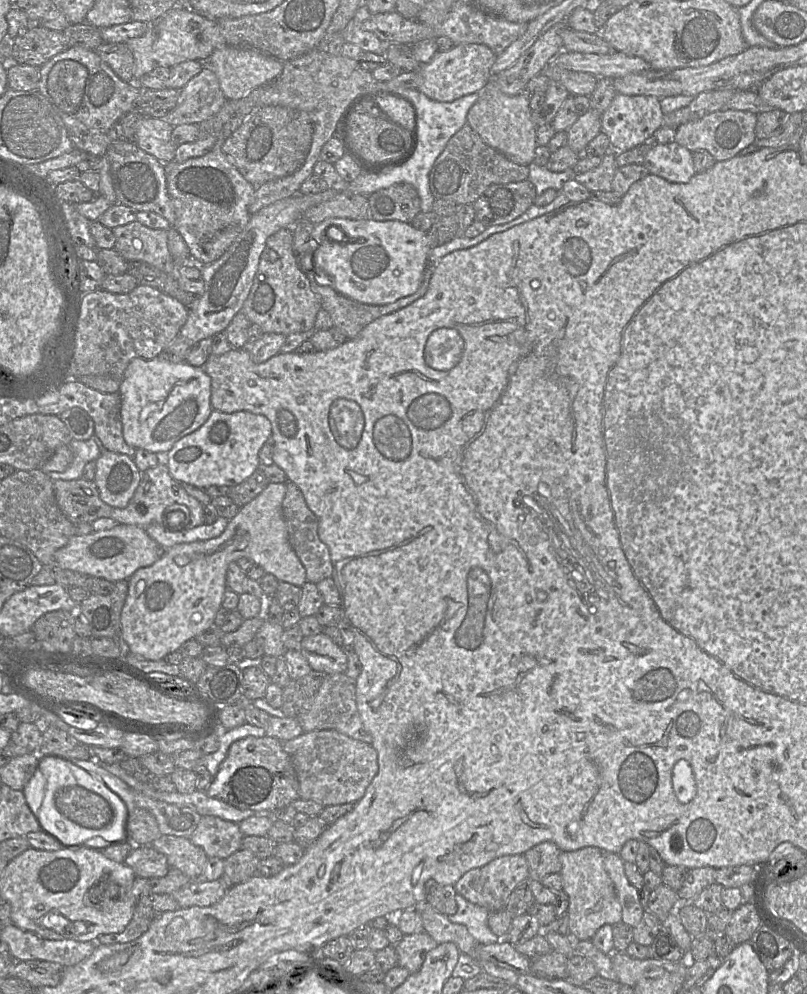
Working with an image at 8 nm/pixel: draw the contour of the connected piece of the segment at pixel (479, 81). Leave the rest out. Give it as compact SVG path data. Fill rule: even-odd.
M458 44L445 52L437 52L434 57L417 70L420 74L420 86L418 88L423 94L438 102L452 102L460 97L472 93L479 93L491 80L490 69L497 55L484 44Z

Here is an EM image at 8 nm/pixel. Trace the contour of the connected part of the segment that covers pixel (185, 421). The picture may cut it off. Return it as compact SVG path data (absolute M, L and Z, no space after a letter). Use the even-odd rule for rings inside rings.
M155 357L134 358L126 368L119 389L123 437L135 449L168 453L184 436L201 427L211 415L211 378L203 367L172 363Z

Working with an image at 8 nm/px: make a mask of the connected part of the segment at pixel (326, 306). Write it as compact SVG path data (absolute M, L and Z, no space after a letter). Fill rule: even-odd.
M428 261L419 289L414 294L387 305L360 303L340 294L332 286L319 282L317 282L319 288L313 288L313 291L321 297L321 308L329 313L333 327L350 340L372 321L394 313L422 298L428 290L434 267L435 263Z

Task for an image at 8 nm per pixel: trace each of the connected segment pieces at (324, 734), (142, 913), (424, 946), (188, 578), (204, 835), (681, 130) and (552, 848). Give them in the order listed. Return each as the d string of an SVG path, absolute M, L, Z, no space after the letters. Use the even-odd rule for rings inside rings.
M334 729L303 732L282 745L291 757L299 781L300 798L324 807L358 802L378 771L377 752L371 744Z
M137 903L133 917L125 930L118 934L104 934L97 938L97 945L113 945L134 941L142 936L155 918L156 913L148 905Z
M425 931L417 934L404 935L395 946L398 965L406 968L410 974L420 970L426 955L439 944Z
M269 483L267 487L258 496L256 496L253 500L251 500L249 503L240 508L238 514L233 519L229 520L226 529L220 536L212 538L210 540L178 544L167 548L165 549L163 555L158 561L156 561L151 566L138 569L128 579L128 595L121 613L122 640L126 643L128 652L134 655L140 655L147 660L164 660L169 654L177 651L188 640L195 638L200 634L213 628L216 614L219 608L222 607L222 600L224 597L224 593L227 589L226 573L228 566L231 562L236 562L240 558L248 558L252 560L255 564L261 566L266 573L274 575L278 581L288 582L299 587L302 587L304 583L306 583L307 579L305 567L303 566L299 557L291 547L288 539L286 523L282 513L282 501L285 496L285 493L285 483Z
M202 816L189 840L202 848L208 858L225 860L241 849L243 838L237 823L215 816Z
M721 110L709 113L700 119L689 121L676 129L675 142L691 152L708 151L716 161L730 159L753 144L756 140L757 114L743 110Z
M549 841L542 842L525 852L530 880L541 881L549 874L560 873L560 855L561 850Z

